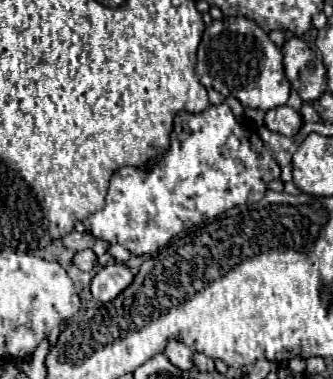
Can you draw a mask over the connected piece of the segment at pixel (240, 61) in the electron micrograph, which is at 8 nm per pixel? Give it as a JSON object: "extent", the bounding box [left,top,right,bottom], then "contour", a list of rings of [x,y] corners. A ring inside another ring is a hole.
{"extent":[198,16,290,110],"contour":[[[244,16],[214,20],[202,34],[198,46],[198,80],[206,88],[214,88],[224,98],[234,96],[246,108],[272,110],[284,106],[290,96],[290,82],[284,76],[282,52],[268,34]]]}

